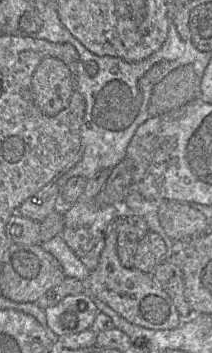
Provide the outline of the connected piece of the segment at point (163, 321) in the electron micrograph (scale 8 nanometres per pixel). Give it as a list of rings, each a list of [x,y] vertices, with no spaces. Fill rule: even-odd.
[[[121,213],[109,224],[105,245],[98,265],[90,271],[84,282],[84,292],[98,298],[124,319],[149,329],[174,329],[184,320],[177,311],[172,299],[155,280],[152,273],[124,267],[117,254],[118,227],[127,213]]]

